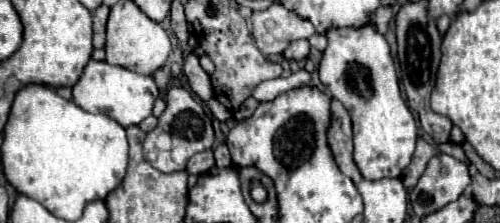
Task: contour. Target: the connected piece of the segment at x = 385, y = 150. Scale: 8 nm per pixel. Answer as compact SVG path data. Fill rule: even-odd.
M365 23L361 27L331 27L327 29L327 49L323 51L319 63L319 79L329 89L329 93L339 99L351 115L353 121L353 161L359 167L361 175L369 181L379 179L397 179L411 163L415 141L417 141L417 125L401 97L401 87L397 79L397 71L389 53L389 45L385 37L377 31L375 23Z

